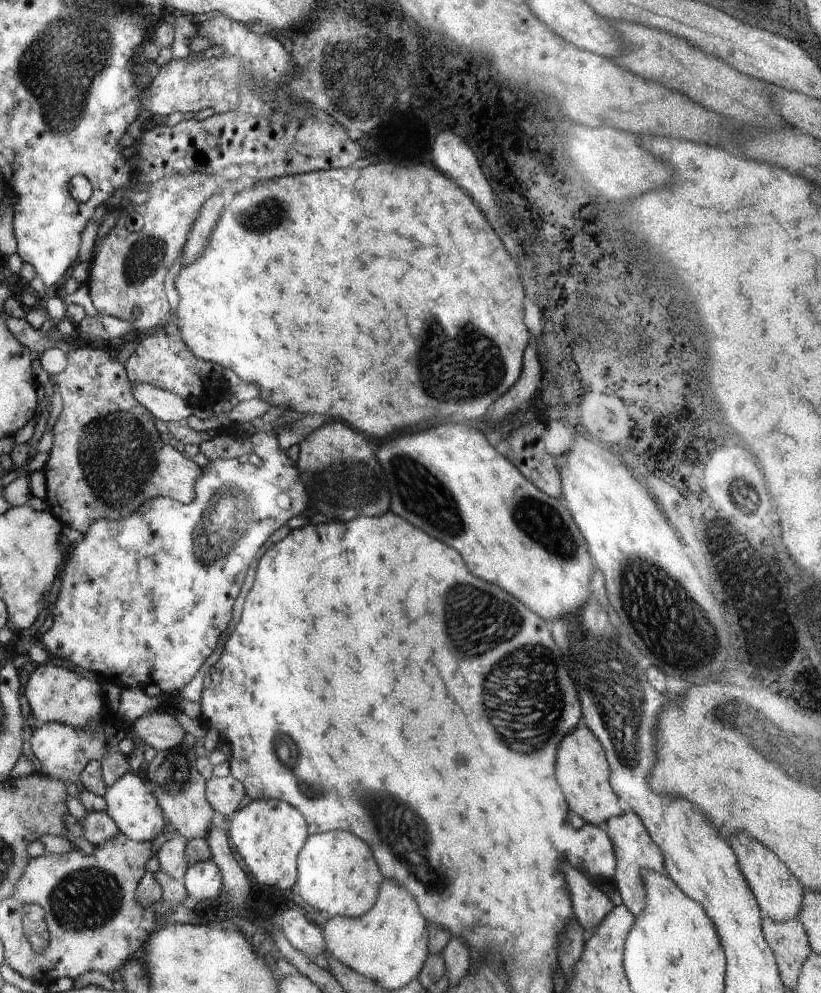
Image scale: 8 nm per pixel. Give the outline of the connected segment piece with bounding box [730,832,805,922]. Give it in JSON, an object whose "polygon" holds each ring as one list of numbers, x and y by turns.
{"polygon":[[744,832,732,836,730,846,736,852,741,873,753,892,763,916,776,922,797,917,802,908,805,890,796,876,786,868,786,864,782,864,776,854,768,852,768,848,748,838]]}

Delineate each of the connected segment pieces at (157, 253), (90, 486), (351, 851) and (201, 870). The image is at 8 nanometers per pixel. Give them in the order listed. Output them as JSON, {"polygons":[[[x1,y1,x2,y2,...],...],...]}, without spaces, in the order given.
{"polygons":[[[194,172,187,177,176,175,155,181,148,192,151,196,147,202,132,205,132,214,136,216,132,224,140,224,140,228,126,226,130,212,122,209,116,226,104,242,95,247,86,282,94,308,100,314,130,321,134,332,143,335,173,321,173,312,164,289,164,278,175,264,174,260,183,252,204,203,216,195,228,198,234,195,235,190,233,180,220,175]],[[73,349,67,353,67,368,56,375,63,410,53,427,53,446,42,469,45,474,48,510,83,535,98,519,118,520,139,511,148,499,168,497,190,504,195,497,194,485,202,469,185,453,161,443,156,430,156,418,132,395,132,380,127,369,114,354,99,349]],[[332,830,308,836,298,854,298,894,314,908,326,910,331,916,364,916,376,902,382,874,374,862,372,850,358,836,342,830]],[[211,858,189,866,181,881,191,904,216,899,224,887,221,870]]]}

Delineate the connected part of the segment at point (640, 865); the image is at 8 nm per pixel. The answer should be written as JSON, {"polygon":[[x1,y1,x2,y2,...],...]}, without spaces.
{"polygon":[[632,811,608,819,604,824,604,828,610,835,615,850,616,872,614,873,612,881,614,882,615,888,620,892,624,906,637,919,642,914,645,905,643,872,654,871,657,873,665,873,664,857,662,856,661,850,652,840,643,822]]}

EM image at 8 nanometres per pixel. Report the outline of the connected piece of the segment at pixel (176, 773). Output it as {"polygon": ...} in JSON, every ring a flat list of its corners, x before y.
{"polygon":[[197,743,187,747,186,744,180,744,168,750,156,751,154,759,145,764,143,769,148,779,147,787,154,793,163,814,166,814,166,822,188,841,195,838,206,839,209,828,220,820,205,795,207,780,196,769,197,757,194,750,200,745,201,743]]}

